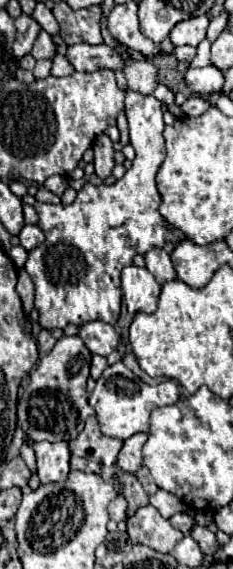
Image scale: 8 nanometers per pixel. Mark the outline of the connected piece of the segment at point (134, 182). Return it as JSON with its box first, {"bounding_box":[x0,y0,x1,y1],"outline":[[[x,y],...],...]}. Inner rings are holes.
{"bounding_box":[25,91,185,331],"outline":[[[127,91],[125,111],[127,111],[127,119],[129,119],[131,145],[135,147],[137,157],[135,157],[131,169],[123,175],[123,179],[119,179],[115,185],[99,185],[99,187],[87,183],[77,193],[77,199],[71,205],[61,205],[61,203],[49,205],[49,203],[39,203],[39,201],[33,205],[39,215],[39,229],[45,233],[45,243],[29,251],[25,271],[29,273],[29,277],[33,279],[33,285],[35,285],[35,307],[39,309],[39,327],[41,329],[49,329],[49,331],[65,329],[69,323],[83,325],[93,319],[101,319],[101,321],[107,321],[109,325],[115,325],[119,318],[121,295],[123,295],[121,279],[119,279],[121,269],[127,267],[135,255],[143,255],[145,251],[153,249],[153,247],[161,247],[165,241],[179,243],[185,239],[185,235],[177,229],[167,231],[165,221],[161,221],[161,215],[159,215],[159,193],[155,187],[155,173],[165,157],[165,145],[163,145],[163,135],[161,135],[165,123],[163,123],[161,103],[153,95],[141,95],[135,91]],[[65,245],[75,247],[85,259],[85,269],[83,269],[83,273],[77,275],[75,283],[71,283],[71,273],[65,267],[65,257],[71,257],[69,255],[71,251],[63,251],[63,249],[69,249]]]}

